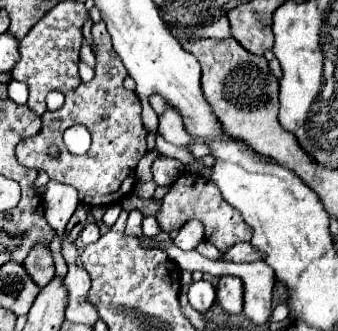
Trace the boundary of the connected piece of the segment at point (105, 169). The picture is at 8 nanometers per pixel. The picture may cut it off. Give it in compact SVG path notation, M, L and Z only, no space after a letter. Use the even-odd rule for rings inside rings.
M104 21L96 23L92 27L92 39L96 45L96 67L94 67L94 79L88 83L80 83L76 91L66 93L66 101L56 111L46 111L42 115L42 129L38 135L24 139L16 147L16 157L20 165L46 171L50 179L72 185L78 195L80 203L94 207L100 205L100 195L116 193L130 175L134 175L138 161L146 155L146 127L140 117L140 101L134 93L126 91L122 81L126 79L124 65L120 63L120 57L112 49L110 35L106 31ZM72 125L86 125L92 135L92 145L84 155L70 155L62 141L62 133ZM50 145L60 147L60 157L52 159L46 155L46 149Z

